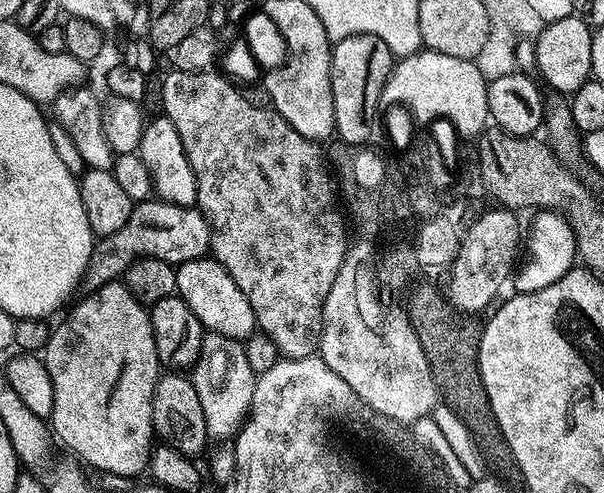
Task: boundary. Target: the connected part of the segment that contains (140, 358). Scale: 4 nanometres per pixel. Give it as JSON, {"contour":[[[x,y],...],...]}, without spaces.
{"contour":[[[113,282],[117,283],[105,283],[98,291],[91,292],[58,327],[52,328],[43,352],[45,368],[51,373],[51,385],[55,389],[51,431],[60,446],[62,443],[67,450],[74,451],[86,468],[94,467],[109,475],[137,475],[148,468],[155,448],[153,394],[159,364],[146,305],[133,296],[124,282]]]}

